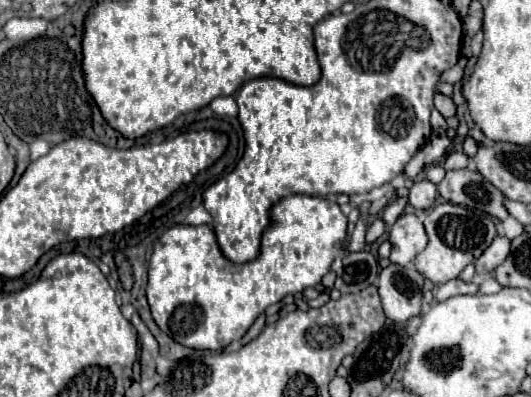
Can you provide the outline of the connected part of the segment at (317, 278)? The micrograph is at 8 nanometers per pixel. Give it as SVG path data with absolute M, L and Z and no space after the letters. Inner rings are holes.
M305 194L287 196L271 208L269 224L261 238L261 254L245 264L233 264L221 254L211 226L173 226L155 242L153 256L148 261L147 301L153 320L167 336L183 346L195 350L223 350L231 342L243 338L267 306L279 302L287 294L317 286L329 272L335 256L343 252L346 237L347 216L341 208L335 202Z

